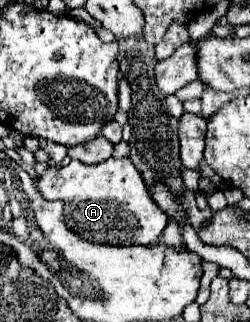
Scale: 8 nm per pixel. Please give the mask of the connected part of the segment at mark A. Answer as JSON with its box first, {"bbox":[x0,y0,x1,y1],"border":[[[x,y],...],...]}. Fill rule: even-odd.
{"bbox":[38,158,168,246],"border":[[[108,158],[102,164],[82,164],[78,160],[72,160],[68,166],[62,168],[48,168],[38,178],[38,188],[46,200],[62,200],[64,202],[64,218],[66,224],[80,234],[82,238],[90,242],[100,244],[142,244],[152,246],[158,242],[162,230],[168,224],[168,216],[158,208],[158,204],[152,200],[142,174],[138,174],[136,166],[130,158]]]}

